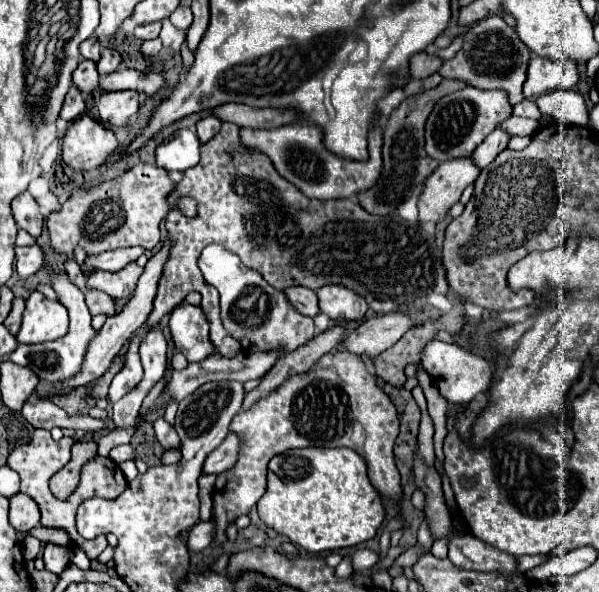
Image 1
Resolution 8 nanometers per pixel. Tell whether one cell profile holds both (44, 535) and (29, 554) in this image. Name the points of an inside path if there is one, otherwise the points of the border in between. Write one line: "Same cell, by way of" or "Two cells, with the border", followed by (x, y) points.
Two cells, with the border (30, 533), (33, 537), (36, 537), (41, 542), (42, 546)

